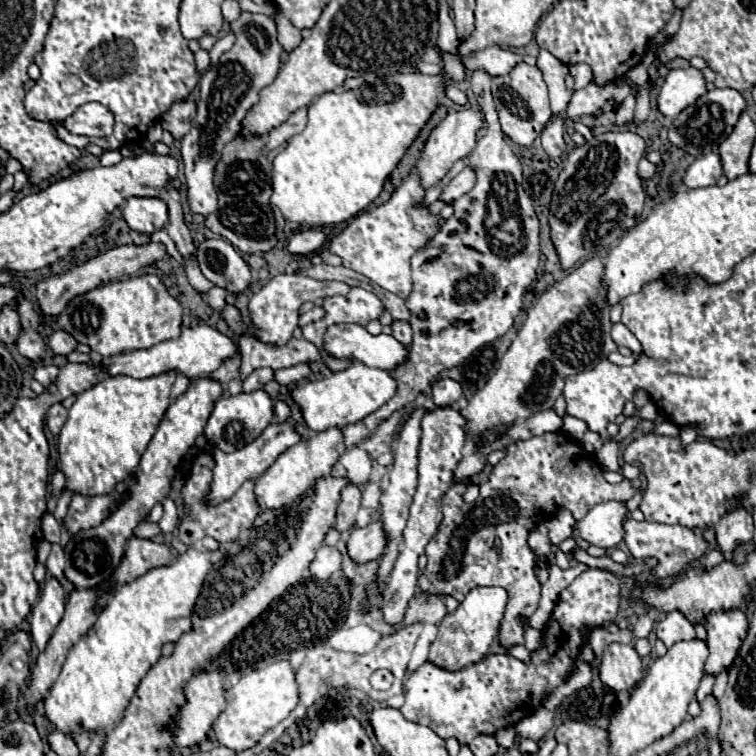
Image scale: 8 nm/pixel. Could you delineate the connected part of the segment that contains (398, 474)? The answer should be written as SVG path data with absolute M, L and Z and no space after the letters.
M415 409L407 419L405 425L399 433L399 441L395 445L395 463L393 469L389 471L389 481L387 487L381 495L381 521L389 539L389 545L385 549L385 553L381 555L381 569L377 573L377 579L381 583L385 583L389 579L389 573L395 565L395 559L399 555L397 543L401 543L403 537L403 529L405 529L405 521L409 517L409 505L413 501L413 493L417 489L417 449L419 449L419 437L421 437L421 417L425 415L425 409Z

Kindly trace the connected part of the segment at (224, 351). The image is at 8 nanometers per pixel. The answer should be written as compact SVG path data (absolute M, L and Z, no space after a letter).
M199 323L197 327L185 327L177 339L161 341L161 345L153 345L149 349L139 349L139 351L129 351L129 353L113 355L113 357L105 359L103 365L105 365L105 369L111 375L123 373L123 375L129 375L129 377L135 377L135 379L153 377L153 375L159 375L159 373L167 373L171 369L185 373L189 379L197 379L197 377L205 377L205 375L213 373L215 369L219 369L219 365L225 359L235 357L237 351L239 349L237 349L233 339L223 335L213 325Z

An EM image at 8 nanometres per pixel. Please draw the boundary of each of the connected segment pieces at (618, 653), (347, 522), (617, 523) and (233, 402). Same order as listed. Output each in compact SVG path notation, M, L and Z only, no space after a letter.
M613 643L601 657L599 675L601 681L615 691L633 691L643 679L641 657L631 643Z
M349 483L343 491L341 491L341 503L337 509L337 521L335 521L335 529L339 533L349 531L355 525L355 515L359 511L361 505L361 491L357 485Z
M605 501L595 505L585 519L573 525L575 539L587 539L597 547L613 549L623 541L623 521L627 517L627 507L623 501Z
M253 391L253 393L239 393L239 395L225 395L215 403L215 409L205 425L205 437L209 443L219 447L225 453L233 453L235 449L241 449L255 441L263 429L273 421L273 401L265 391Z

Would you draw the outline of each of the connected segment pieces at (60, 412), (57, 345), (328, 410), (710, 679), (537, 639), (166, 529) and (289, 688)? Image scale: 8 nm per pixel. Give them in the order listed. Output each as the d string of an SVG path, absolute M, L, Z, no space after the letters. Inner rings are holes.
M61 403L53 405L49 409L49 413L47 413L47 427L49 427L49 431L53 435L57 435L61 431L61 427L63 427L65 421L67 421L67 409Z
M57 329L57 331L53 331L53 335L49 337L49 347L51 347L51 351L53 351L55 355L67 355L67 353L71 353L71 351L77 347L77 341L75 341L69 333Z
M355 361L351 367L331 373L321 381L305 383L303 387L293 389L293 399L303 411L303 419L309 429L325 431L329 427L345 427L347 423L357 423L369 413L377 411L387 403L397 391L397 381L381 369L371 369Z
M705 675L699 689L697 689L697 701L703 701L711 691L713 691L713 683L715 683L715 675Z
M525 627L525 647L529 651L537 651L541 647L541 631L533 627Z
M168 497L163 499L161 504L163 509L165 509L165 513L163 513L161 521L159 521L159 529L161 529L161 533L171 533L171 531L179 525L179 514L177 507Z
M267 656L259 663L253 665L255 669L249 673L238 671L237 677L233 673L229 675L230 685L225 691L227 709L213 723L217 741L233 751L251 749L265 731L281 723L299 703L299 687L295 681L295 669L289 660L273 661L273 657ZM261 662L270 662L270 664L262 664L262 667L259 667Z

